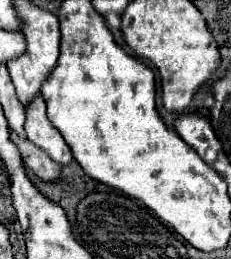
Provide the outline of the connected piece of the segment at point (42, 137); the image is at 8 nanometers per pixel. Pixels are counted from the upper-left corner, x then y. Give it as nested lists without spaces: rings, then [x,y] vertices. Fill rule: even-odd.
[[[38,94],[36,100],[32,100],[32,106],[26,106],[24,132],[26,132],[26,138],[34,142],[38,148],[46,150],[52,160],[60,164],[72,162],[70,146],[64,142],[62,134],[52,126],[52,122],[46,116],[46,104],[42,94]]]

